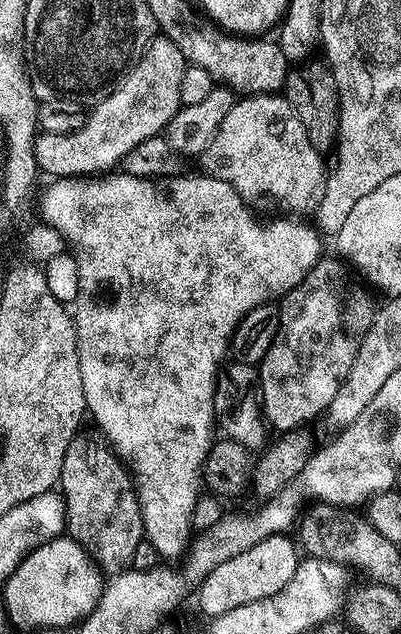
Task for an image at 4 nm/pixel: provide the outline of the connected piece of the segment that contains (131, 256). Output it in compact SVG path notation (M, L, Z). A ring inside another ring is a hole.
M120 171L115 175L93 175L87 179L56 179L51 182L52 186L44 193L44 211L42 207L42 221L43 224L54 227L58 232L72 244L76 245L74 248L76 262L78 263L78 295L74 302L74 318L77 331L77 347L78 347L78 361L81 363L82 373L82 391L85 392L85 403L87 405L87 412L90 417L96 420L97 425L102 429L103 436L107 439L108 443L116 450L117 454L126 462L133 478L136 487L136 494L140 500L140 510L142 511L142 519L144 520L144 536L147 541L152 544L157 558L166 560L165 562L176 561L185 556L189 552L190 534L192 530L192 512L195 509L196 498L202 493L202 468L204 459L208 454L208 450L212 447L214 434L212 434L212 423L217 420L216 418L216 385L218 378L218 371L216 371L216 363L226 357L230 349L230 342L232 340L232 332L238 327L238 323L250 311L254 311L254 307L259 305L267 305L269 303L279 302L280 298L288 294L294 287L298 287L298 283L302 283L304 276L316 266L322 259L320 253L320 237L322 233L319 228L307 225L307 220L293 219L288 215L276 215L273 221L259 221L255 217L253 206L249 205L247 201L234 191L234 187L230 187L230 183L222 183L222 179L217 177L210 177L207 175L199 175L200 177L188 177L189 175L181 175L178 177L166 177L163 179L153 179L151 177L132 177L126 172Z

